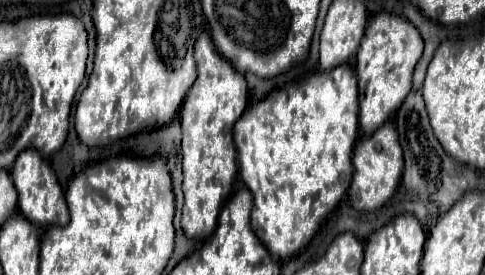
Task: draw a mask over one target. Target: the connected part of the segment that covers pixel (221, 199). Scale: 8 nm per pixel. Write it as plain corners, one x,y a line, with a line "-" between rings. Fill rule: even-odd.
203,32
195,42
197,80
191,86
181,108
183,126
183,192
185,206
181,226
187,238
205,240
217,226
217,214
231,196
237,176
237,154
233,144
233,126
247,108
247,82
237,74
221,54
217,54
211,38

